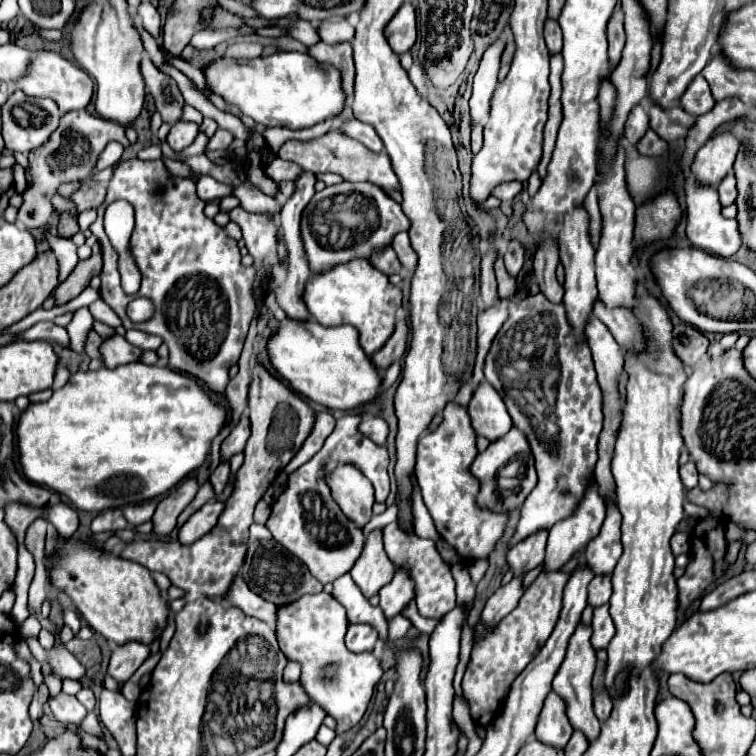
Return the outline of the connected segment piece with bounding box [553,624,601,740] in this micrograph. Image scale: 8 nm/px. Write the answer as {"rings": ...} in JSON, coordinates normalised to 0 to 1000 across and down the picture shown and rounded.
{"rings":[[[766,825],[763,833],[761,833],[761,839],[758,839],[758,844],[753,847],[750,868],[747,868],[747,873],[745,873],[745,878],[742,878],[739,889],[737,889],[737,894],[734,894],[734,899],[731,899],[731,913],[734,913],[737,918],[742,918],[742,923],[747,923],[747,929],[750,929],[750,944],[753,944],[753,952],[755,952],[758,963],[774,968],[774,974],[776,974],[779,979],[784,979],[784,976],[790,976],[790,971],[792,971],[795,955],[792,955],[792,950],[784,944],[782,897],[784,897],[784,889],[787,889],[787,876],[790,876],[790,870],[787,870],[787,860],[784,860],[779,844],[782,844],[782,831]]]}

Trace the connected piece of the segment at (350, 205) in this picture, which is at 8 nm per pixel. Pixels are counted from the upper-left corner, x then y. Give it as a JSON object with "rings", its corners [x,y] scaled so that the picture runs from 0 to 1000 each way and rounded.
{"rings":[[[451,241],[443,246],[433,246],[425,254],[417,254],[417,259],[411,262],[398,288],[398,317],[401,317],[401,328],[403,328],[411,362],[427,362],[430,357],[438,357],[462,344],[491,341],[496,333],[504,333],[512,325],[517,325],[520,315],[530,304],[538,307],[541,302],[544,302],[544,294],[530,278],[530,272],[515,257],[509,257],[501,246],[491,241]]]}

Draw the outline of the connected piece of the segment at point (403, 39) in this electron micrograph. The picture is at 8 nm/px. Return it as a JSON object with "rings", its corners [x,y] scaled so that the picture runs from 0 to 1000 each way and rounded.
{"rings":[[[536,3],[515,26],[515,32],[509,34],[509,50],[525,71],[544,66],[552,50],[552,21],[544,3]]]}

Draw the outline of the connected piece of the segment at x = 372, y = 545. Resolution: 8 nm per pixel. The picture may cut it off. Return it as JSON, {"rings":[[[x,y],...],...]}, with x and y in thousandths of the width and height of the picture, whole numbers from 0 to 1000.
{"rings":[[[493,701],[485,714],[478,735],[472,738],[470,749],[464,751],[464,765],[475,775],[483,791],[496,788],[509,772],[515,772],[522,762],[522,749],[512,738],[507,725],[507,701]]]}

